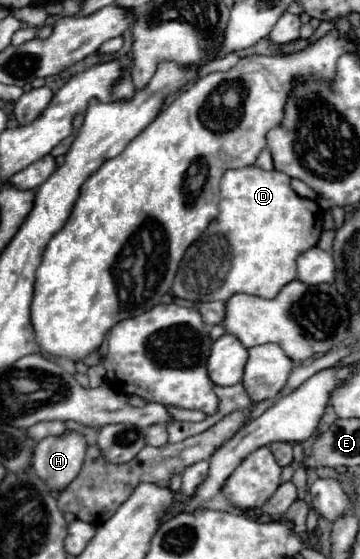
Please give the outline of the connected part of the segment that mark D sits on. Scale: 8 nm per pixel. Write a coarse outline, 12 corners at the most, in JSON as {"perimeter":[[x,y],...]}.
{"perimeter":[[226,170],[172,292],[276,294],[322,234],[290,176]]}

